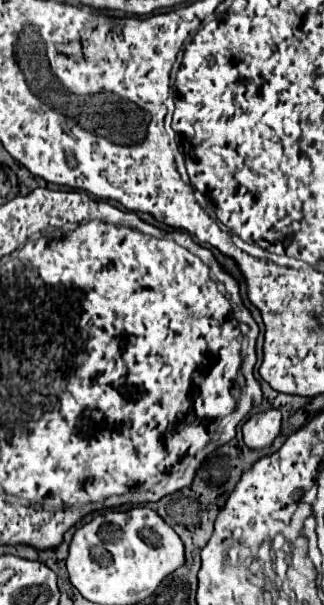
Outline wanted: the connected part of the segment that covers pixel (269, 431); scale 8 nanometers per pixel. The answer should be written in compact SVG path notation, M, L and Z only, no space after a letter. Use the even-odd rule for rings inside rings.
M266 409L260 413L254 413L244 425L244 443L250 449L260 449L260 447L270 447L276 435L280 433L280 423L282 423L282 413L278 409Z

